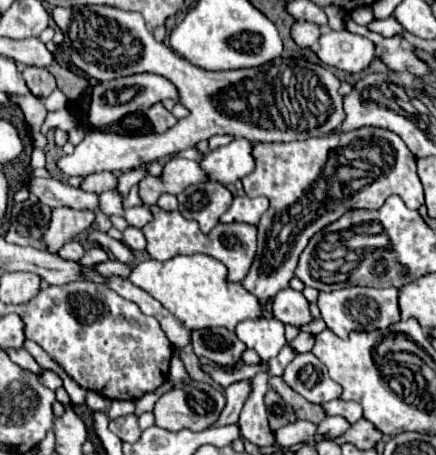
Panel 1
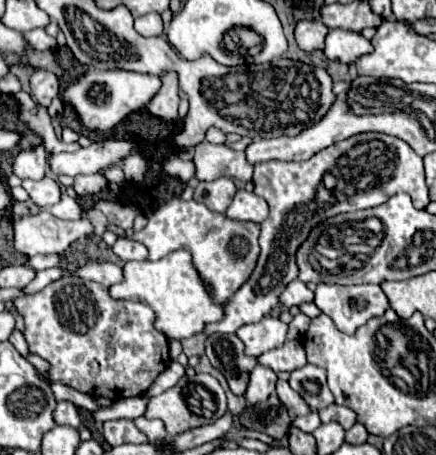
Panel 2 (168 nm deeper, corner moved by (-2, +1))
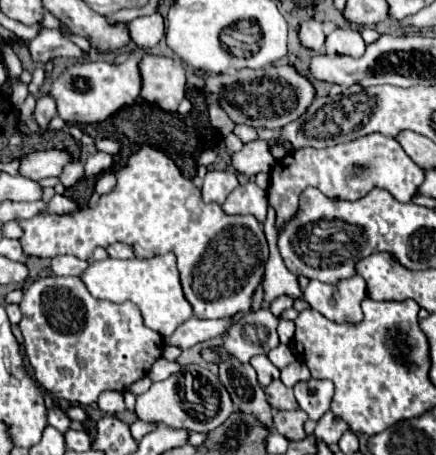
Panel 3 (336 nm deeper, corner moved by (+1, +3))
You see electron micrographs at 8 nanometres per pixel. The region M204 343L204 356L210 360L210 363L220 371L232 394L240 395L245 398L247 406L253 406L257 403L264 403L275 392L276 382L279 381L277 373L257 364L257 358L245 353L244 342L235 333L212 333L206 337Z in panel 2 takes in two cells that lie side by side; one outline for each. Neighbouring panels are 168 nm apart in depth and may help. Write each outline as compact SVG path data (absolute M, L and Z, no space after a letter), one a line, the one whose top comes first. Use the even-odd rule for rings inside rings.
M212 333L205 341L204 356L224 375L232 394L244 396L257 358L245 353L244 342L235 333Z
M260 364L255 365L251 369L247 390L243 396L247 402L247 406L266 402L271 394L275 392L277 381L279 381L279 377L277 377L275 371Z

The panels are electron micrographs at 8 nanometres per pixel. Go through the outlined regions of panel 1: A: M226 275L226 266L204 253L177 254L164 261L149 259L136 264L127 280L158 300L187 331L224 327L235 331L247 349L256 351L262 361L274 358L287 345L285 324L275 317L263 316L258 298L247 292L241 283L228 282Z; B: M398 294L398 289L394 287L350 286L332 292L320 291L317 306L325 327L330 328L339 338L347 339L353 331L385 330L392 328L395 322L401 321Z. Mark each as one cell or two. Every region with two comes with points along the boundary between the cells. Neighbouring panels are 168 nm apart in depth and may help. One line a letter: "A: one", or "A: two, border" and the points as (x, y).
A: two, border (262, 316), (242, 319), (235, 326), (235, 330)
B: one

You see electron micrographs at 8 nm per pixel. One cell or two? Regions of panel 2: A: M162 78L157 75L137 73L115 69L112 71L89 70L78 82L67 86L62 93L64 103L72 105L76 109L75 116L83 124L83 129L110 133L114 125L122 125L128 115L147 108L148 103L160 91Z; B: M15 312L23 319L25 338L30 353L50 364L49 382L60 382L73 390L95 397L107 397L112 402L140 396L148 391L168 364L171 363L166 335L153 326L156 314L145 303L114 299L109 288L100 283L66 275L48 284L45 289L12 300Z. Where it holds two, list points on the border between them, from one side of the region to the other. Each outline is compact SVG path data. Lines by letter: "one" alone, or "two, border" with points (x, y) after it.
A: one
B: one

